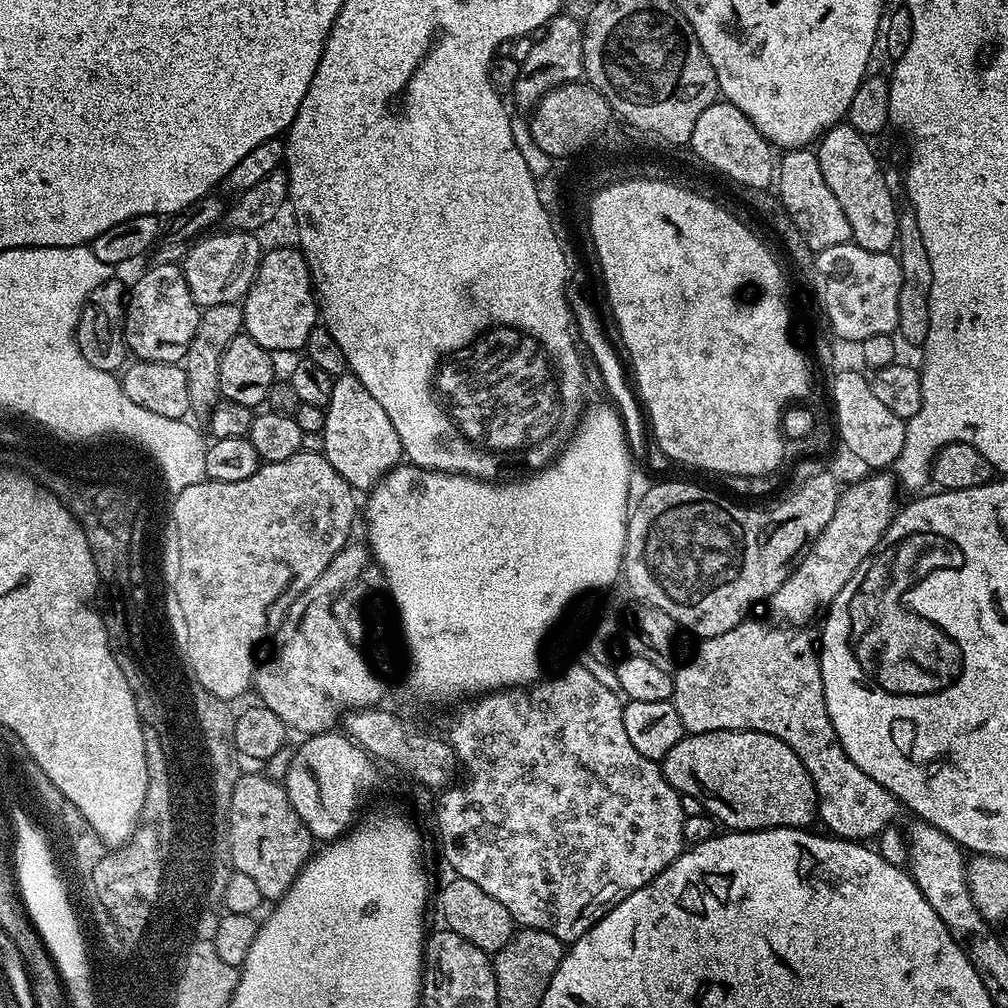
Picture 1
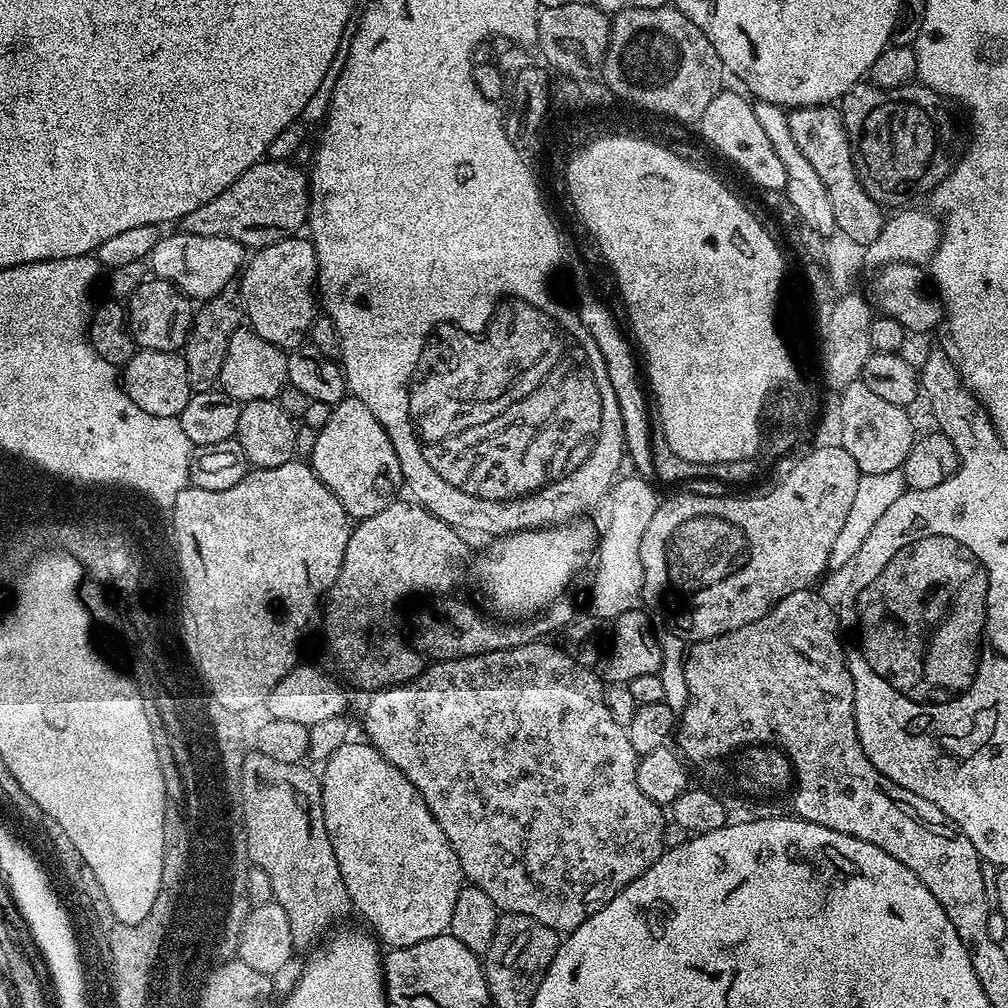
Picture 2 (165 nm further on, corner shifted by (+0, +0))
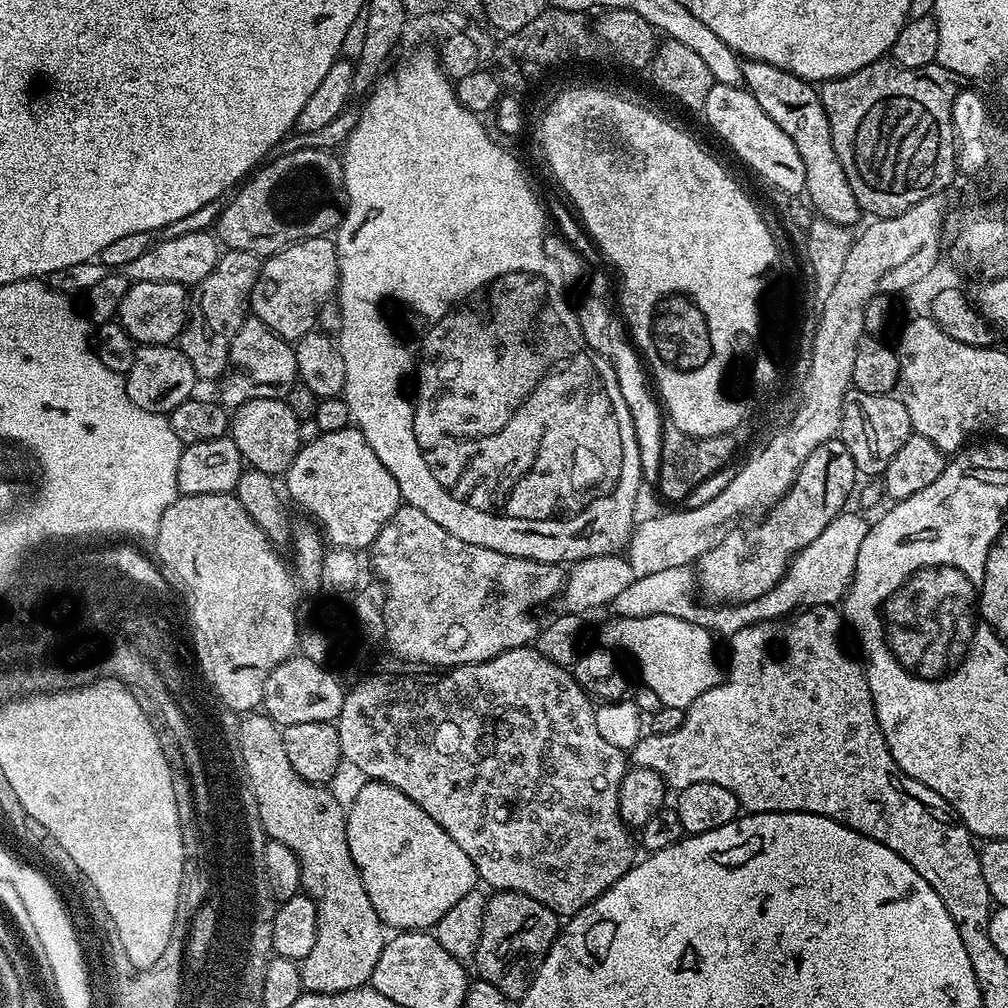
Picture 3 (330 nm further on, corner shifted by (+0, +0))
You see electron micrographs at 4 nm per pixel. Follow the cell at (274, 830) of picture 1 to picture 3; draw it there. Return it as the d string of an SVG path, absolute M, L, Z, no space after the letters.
M248 714L239 721L238 748L246 762L247 776L252 776L252 788L256 788L256 800L260 800L262 826L269 840L282 842L296 855L300 867L300 886L303 895L308 896L316 907L316 941L310 954L299 961L300 986L304 992L338 994L346 990L365 987L378 966L378 958L386 943L386 927L367 897L366 888L354 862L351 860L350 846L347 845L346 808L331 792L331 787L306 782L290 766L286 758L286 746L282 742L282 728L265 714Z

